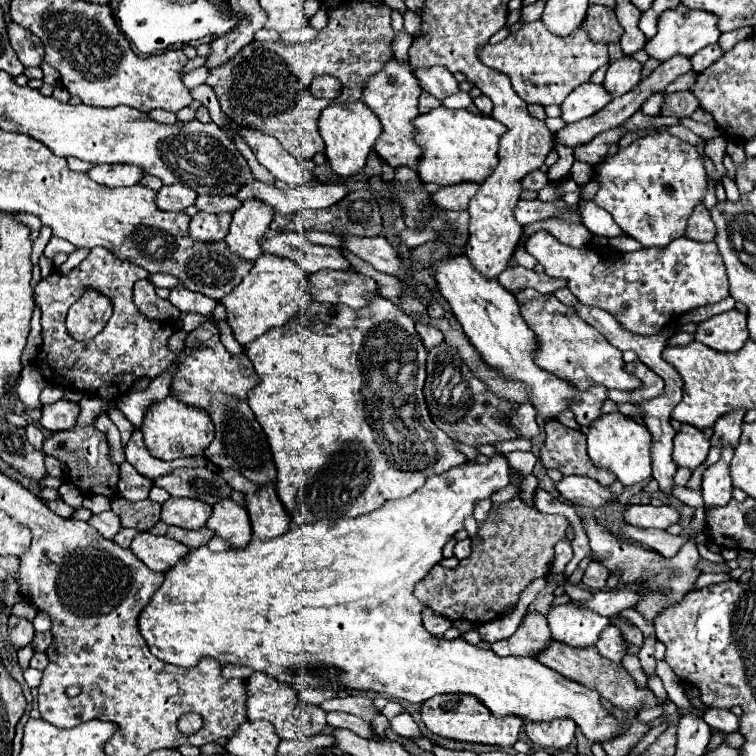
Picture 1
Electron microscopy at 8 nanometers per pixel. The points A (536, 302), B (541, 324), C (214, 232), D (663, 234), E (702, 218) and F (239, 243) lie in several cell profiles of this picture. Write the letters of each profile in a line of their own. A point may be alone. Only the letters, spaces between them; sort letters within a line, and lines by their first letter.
A B
C
D
E
F

